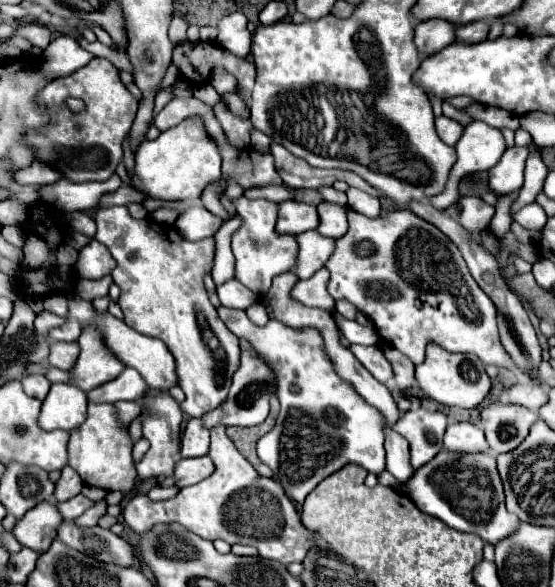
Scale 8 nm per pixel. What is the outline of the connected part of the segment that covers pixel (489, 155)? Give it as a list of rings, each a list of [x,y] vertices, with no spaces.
[[[472,121],[470,125],[464,127],[462,131],[462,137],[458,139],[458,143],[454,145],[456,153],[458,153],[458,161],[454,163],[454,169],[450,171],[450,177],[448,177],[448,183],[446,183],[446,189],[440,193],[440,195],[434,195],[430,197],[430,205],[436,207],[438,211],[444,211],[448,205],[452,205],[456,199],[458,199],[458,183],[466,177],[466,175],[472,175],[476,171],[488,171],[492,169],[498,159],[502,157],[504,149],[506,149],[506,143],[504,143],[504,137],[500,133],[500,129],[494,129],[482,121]]]

